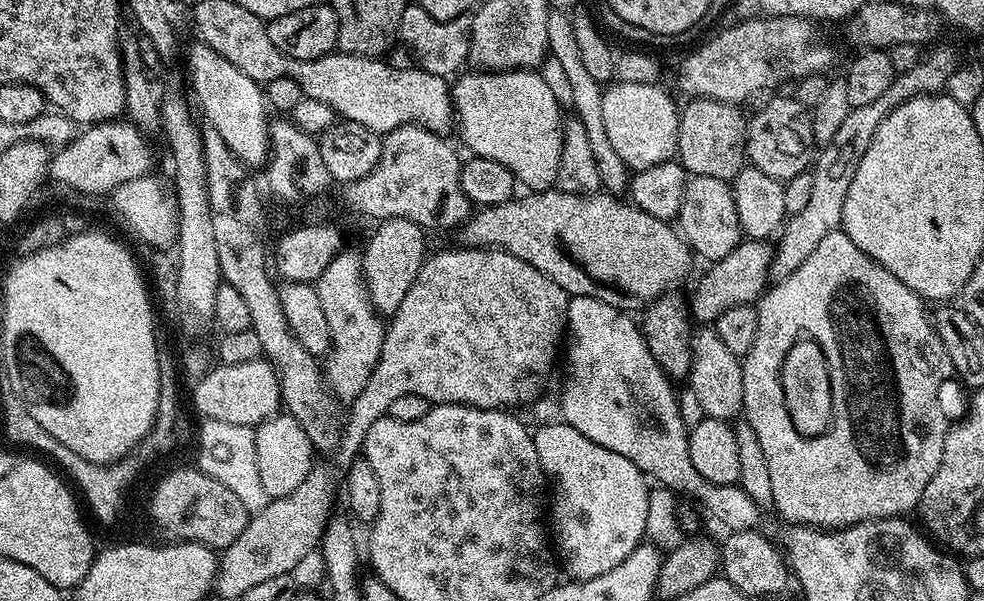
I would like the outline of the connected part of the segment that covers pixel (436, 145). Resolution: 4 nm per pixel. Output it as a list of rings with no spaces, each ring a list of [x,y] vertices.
[[[403,124],[401,128],[383,133],[380,157],[374,170],[370,170],[370,174],[354,182],[343,185],[345,206],[353,208],[360,216],[369,216],[372,222],[390,218],[406,218],[425,230],[431,230],[431,228],[459,229],[460,225],[473,215],[474,205],[466,198],[462,190],[460,181],[462,156],[459,156],[444,140],[447,139],[441,133],[431,132],[417,124]]]

